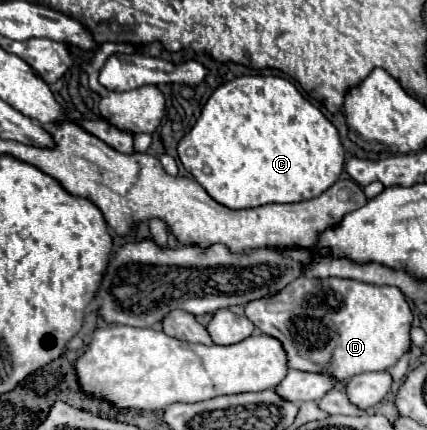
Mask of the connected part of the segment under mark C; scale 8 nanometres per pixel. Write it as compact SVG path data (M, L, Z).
M241 76L241 78L235 78L223 86L219 86L211 98L207 100L203 112L201 112L201 118L197 118L195 126L191 128L191 132L187 132L179 146L177 146L177 152L179 152L179 158L181 158L181 164L183 168L195 178L197 184L201 184L205 188L205 192L219 204L231 208L231 210L243 210L243 208L257 208L257 206L263 206L263 204L291 204L291 202L303 202L303 200L311 200L319 194L323 194L329 186L333 186L343 170L343 160L345 160L345 152L343 152L343 146L341 146L341 140L339 140L339 132L337 128L321 114L319 108L315 108L311 102L307 102L299 90L285 78L281 76Z

